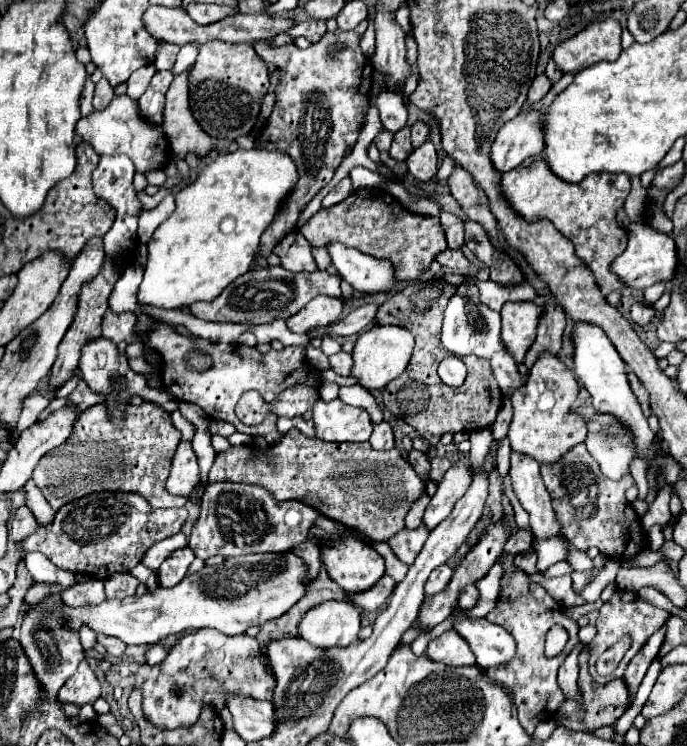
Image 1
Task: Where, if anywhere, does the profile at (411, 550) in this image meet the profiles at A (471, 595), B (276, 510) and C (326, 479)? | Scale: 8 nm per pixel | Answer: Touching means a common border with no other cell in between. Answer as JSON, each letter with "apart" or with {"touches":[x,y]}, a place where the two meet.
{"A":"apart","B":"apart","C":{"touches":[395,533]}}

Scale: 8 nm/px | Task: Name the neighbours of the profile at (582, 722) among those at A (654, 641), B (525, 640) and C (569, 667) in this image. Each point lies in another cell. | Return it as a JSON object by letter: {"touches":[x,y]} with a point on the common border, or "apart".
{"A":{"touches":[626,686]},"B":{"touches":[558,708]},"C":{"touches":[578,672]}}

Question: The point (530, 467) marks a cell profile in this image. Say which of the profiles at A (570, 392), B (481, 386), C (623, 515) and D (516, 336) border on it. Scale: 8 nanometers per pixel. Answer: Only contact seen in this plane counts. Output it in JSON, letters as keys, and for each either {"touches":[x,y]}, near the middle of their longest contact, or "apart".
{"A":{"touches":[527,455]},"B":"apart","C":{"touches":[550,499]},"D":"apart"}

